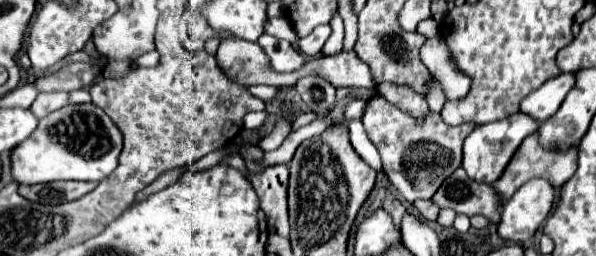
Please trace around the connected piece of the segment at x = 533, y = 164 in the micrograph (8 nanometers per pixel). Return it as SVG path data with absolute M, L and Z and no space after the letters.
M533 134L525 138L525 144L521 144L521 148L515 152L513 160L507 164L505 172L501 174L501 180L497 180L493 186L497 196L501 196L501 200L507 202L531 178L545 178L555 188L559 188L575 174L575 170L577 170L577 148L569 148L567 152L549 152L537 144L537 134Z

